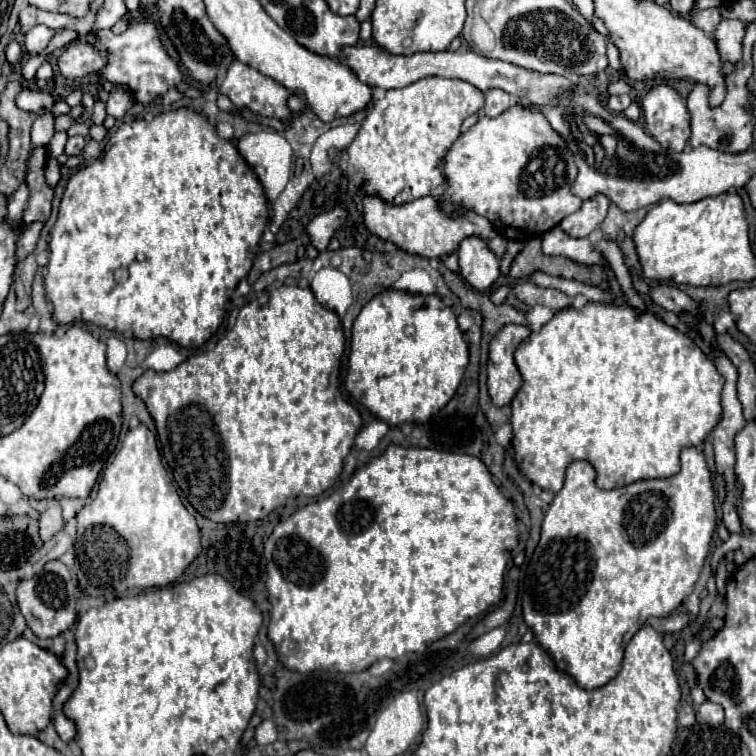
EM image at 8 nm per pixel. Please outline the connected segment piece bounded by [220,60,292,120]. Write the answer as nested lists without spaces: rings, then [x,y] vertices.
[[[238,60],[230,64],[228,74],[220,84],[220,94],[228,96],[236,108],[246,106],[252,112],[278,120],[290,118],[286,100],[292,92],[274,78],[260,74]]]

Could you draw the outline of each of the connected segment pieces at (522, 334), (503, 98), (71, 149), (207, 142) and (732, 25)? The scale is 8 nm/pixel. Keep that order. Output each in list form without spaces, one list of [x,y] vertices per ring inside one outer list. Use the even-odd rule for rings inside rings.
[[[504,326],[496,338],[490,342],[488,360],[488,392],[494,406],[506,406],[516,396],[522,376],[514,364],[514,352],[518,344],[528,338],[530,330],[526,326]]]
[[[492,88],[486,92],[486,104],[484,104],[484,114],[486,116],[498,116],[502,114],[506,108],[510,108],[514,104],[514,96],[508,96],[508,92],[500,90],[500,88]]]
[[[72,136],[72,138],[68,138],[68,142],[66,142],[64,154],[66,154],[66,156],[80,156],[82,150],[84,150],[84,146],[86,146],[84,136]]]
[[[178,108],[172,112],[162,112],[154,116],[150,122],[146,120],[134,120],[124,122],[120,128],[112,134],[108,140],[108,148],[102,152],[100,158],[96,158],[92,164],[80,168],[66,184],[58,220],[50,232],[50,262],[46,266],[46,294],[48,300],[54,304],[54,320],[58,324],[70,324],[76,320],[92,322],[96,326],[104,326],[114,332],[126,332],[132,330],[136,338],[158,338],[164,336],[178,346],[184,348],[198,348],[202,346],[222,324],[224,320],[224,306],[238,286],[238,282],[250,272],[256,246],[262,238],[262,232],[268,224],[268,198],[264,194],[264,188],[256,176],[256,172],[246,164],[246,160],[240,156],[238,148],[230,142],[218,136],[216,128],[196,110],[190,108]]]
[[[722,18],[714,30],[714,42],[720,52],[720,60],[724,64],[736,64],[742,56],[742,38],[744,38],[744,22]]]

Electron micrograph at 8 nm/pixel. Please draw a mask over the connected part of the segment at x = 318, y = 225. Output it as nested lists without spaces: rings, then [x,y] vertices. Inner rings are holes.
[[[336,206],[332,212],[324,212],[324,214],[316,216],[316,218],[308,224],[306,232],[308,232],[310,242],[314,244],[316,250],[320,250],[320,252],[326,250],[326,244],[328,244],[330,238],[334,236],[336,228],[338,228],[340,224],[344,224],[346,216],[348,216],[346,208]]]

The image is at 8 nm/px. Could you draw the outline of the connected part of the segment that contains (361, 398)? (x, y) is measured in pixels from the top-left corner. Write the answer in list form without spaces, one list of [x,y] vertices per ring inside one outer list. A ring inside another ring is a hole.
[[[386,288],[376,294],[358,314],[352,328],[352,344],[348,358],[346,390],[352,398],[364,404],[376,418],[390,426],[404,422],[430,420],[456,394],[464,370],[468,366],[468,344],[458,328],[456,314],[444,306],[438,294],[412,294],[396,288]]]

